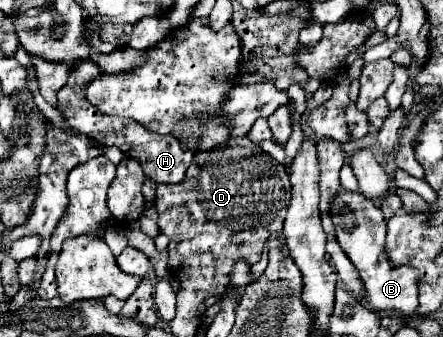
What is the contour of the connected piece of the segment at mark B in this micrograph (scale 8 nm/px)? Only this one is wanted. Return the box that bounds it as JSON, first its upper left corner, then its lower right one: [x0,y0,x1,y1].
[331,192,419,316]

